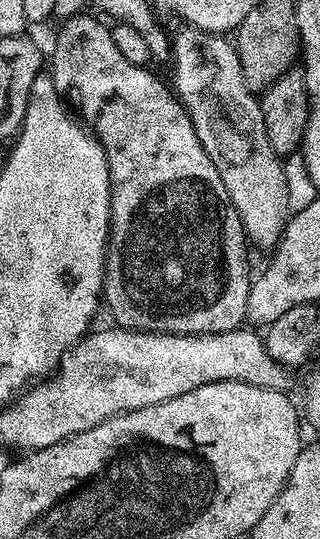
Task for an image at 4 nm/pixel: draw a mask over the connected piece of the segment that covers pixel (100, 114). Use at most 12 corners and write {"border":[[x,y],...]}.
{"border":[[110,28],[49,53],[107,152],[105,309],[248,316],[243,224],[181,101]]}

